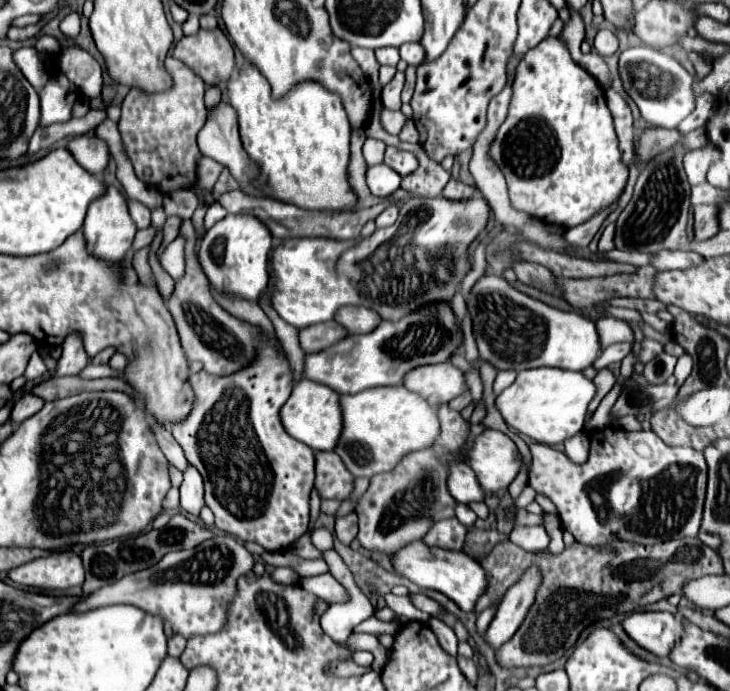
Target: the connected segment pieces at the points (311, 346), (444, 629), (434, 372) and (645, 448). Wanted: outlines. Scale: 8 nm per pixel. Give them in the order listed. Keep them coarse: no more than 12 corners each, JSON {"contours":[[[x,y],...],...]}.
{"contours":[[[337,321],[317,323],[299,331],[305,353],[339,343],[347,329]],[[435,617],[427,621],[439,645],[457,655],[457,637],[449,625]],[[453,363],[425,365],[405,377],[409,391],[445,405],[467,391]],[[589,433],[533,443],[529,485],[581,543],[695,537],[703,451]]]}

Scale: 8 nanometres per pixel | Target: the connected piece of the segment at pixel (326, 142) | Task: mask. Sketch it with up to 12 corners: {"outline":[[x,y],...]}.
{"outline":[[247,65],[227,81],[261,185],[305,209],[353,205],[337,93],[281,99]]}

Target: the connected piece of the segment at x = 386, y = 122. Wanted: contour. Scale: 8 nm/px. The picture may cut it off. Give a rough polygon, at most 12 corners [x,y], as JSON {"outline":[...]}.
{"outline":[[381,109],[381,123],[389,133],[399,135],[407,123],[401,111]]}

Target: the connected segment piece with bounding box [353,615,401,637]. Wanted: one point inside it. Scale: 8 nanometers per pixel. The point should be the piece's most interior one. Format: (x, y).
(372, 625)

